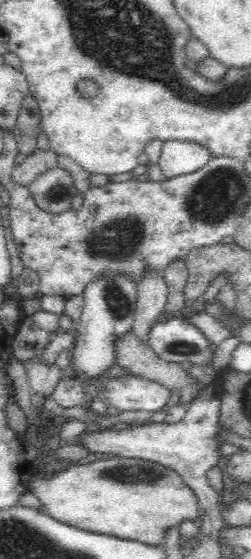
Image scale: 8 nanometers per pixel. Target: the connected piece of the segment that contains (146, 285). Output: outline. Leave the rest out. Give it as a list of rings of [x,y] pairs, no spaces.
[[[147,270],[138,284],[138,300],[131,331],[146,343],[151,327],[162,319],[168,302],[168,287],[159,272]]]

